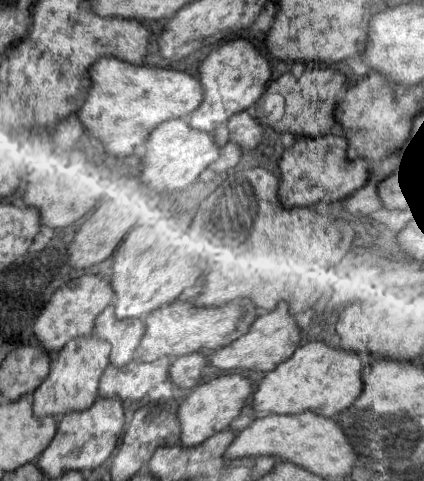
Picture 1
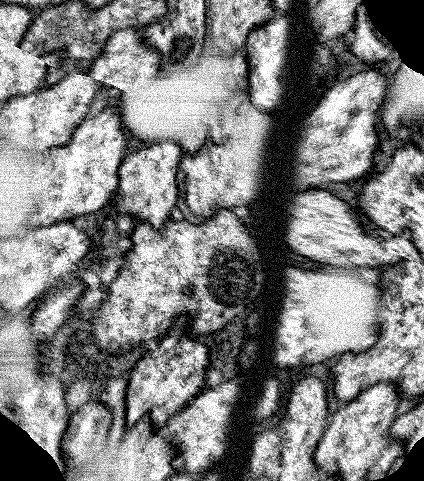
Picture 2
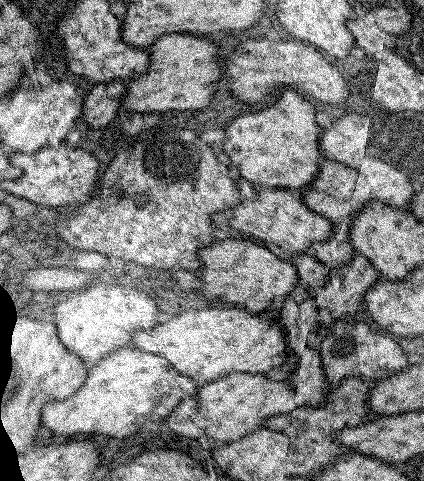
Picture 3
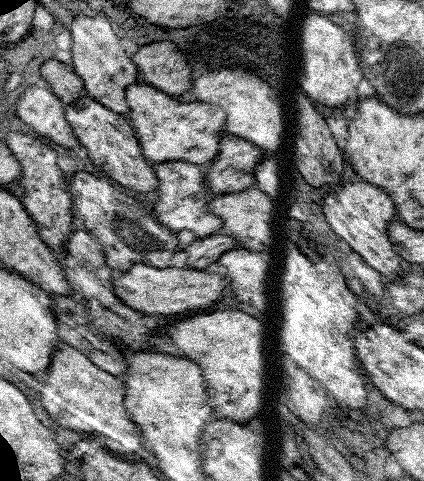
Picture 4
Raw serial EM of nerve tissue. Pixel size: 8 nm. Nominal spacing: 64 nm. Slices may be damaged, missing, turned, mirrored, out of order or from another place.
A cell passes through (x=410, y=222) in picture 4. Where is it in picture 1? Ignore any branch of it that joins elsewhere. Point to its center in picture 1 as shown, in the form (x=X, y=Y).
(x=132, y=98)

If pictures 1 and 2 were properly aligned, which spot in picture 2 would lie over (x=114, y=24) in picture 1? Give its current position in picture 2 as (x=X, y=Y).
(x=377, y=373)

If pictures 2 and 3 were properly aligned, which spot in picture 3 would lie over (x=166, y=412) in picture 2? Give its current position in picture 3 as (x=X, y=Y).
(x=39, y=159)

